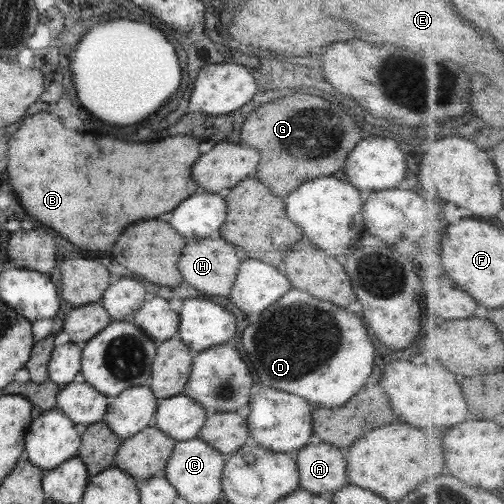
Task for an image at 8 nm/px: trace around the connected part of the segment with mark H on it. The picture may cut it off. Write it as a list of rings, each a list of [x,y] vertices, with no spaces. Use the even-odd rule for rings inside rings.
[[[201,238],[195,240],[193,244],[187,244],[181,248],[181,256],[177,258],[177,269],[184,280],[191,288],[205,292],[205,294],[215,294],[215,296],[228,296],[229,288],[233,286],[237,266],[239,266],[239,250],[221,238]]]

